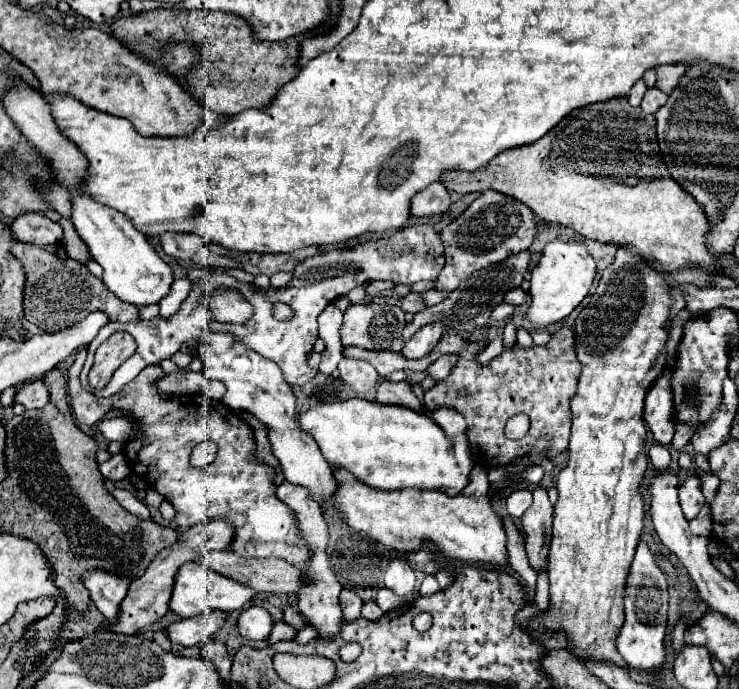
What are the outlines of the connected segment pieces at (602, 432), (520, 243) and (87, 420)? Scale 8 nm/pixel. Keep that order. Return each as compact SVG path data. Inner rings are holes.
M619 250L615 262L601 274L595 294L589 304L583 306L575 320L575 354L581 362L581 376L577 394L571 398L573 432L569 442L569 462L557 476L559 500L553 518L553 538L549 546L549 608L529 618L529 626L541 634L565 634L567 650L581 662L583 656L595 656L595 660L611 660L633 672L615 648L615 636L623 626L623 596L629 576L631 560L643 530L645 498L643 482L647 470L645 454L645 422L643 400L649 386L661 376L665 366L665 340L669 332L669 320L683 308L683 298L669 288L681 282L695 286L711 286L707 276L713 270L691 268L685 272L659 274L635 254Z
M495 190L483 192L459 218L455 218L439 234L445 246L445 266L435 282L435 290L451 294L467 276L471 276L479 268L487 268L487 264L527 250L535 234L537 218L523 202Z
M79 350L75 362L67 370L71 408L77 422L93 426L111 408L123 408L137 418L137 422L141 424L141 434L135 440L127 442L125 456L129 460L131 470L173 504L173 522L177 526L191 528L213 518L225 518L235 528L235 536L227 548L229 552L235 552L237 556L247 560L273 556L283 558L297 568L307 566L307 560L311 560L311 550L297 534L295 514L275 496L275 469L257 458L253 428L245 420L237 418L235 412L227 410L223 402L211 400L207 396L203 400L201 396L193 394L183 396L183 402L169 402L169 396L153 388L153 382L163 376L163 370L159 366L143 368L143 372L139 372L139 376L115 396L95 398L79 382L79 372L83 370L85 356L87 350ZM207 438L211 438L219 446L217 456L211 466L203 470L193 468L189 464L189 454L199 442L205 442ZM271 502L275 502L273 514L277 518L277 526L273 528L273 532Z

